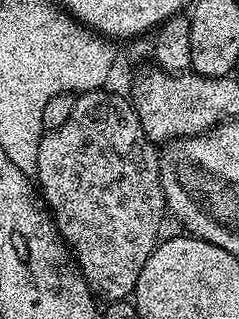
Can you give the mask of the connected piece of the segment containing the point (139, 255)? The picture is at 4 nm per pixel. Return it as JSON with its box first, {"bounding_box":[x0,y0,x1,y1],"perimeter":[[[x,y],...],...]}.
{"bounding_box":[34,88,166,302],"perimeter":[[[108,88],[83,91],[77,97],[74,104],[74,112],[70,112],[70,116],[66,119],[66,124],[62,124],[57,130],[47,131],[44,137],[41,138],[38,144],[34,178],[38,183],[39,193],[42,195],[47,209],[51,213],[52,221],[56,224],[56,229],[59,230],[61,236],[67,242],[69,250],[74,255],[74,261],[80,267],[80,273],[83,274],[84,279],[88,281],[88,287],[92,290],[93,295],[97,299],[107,300],[108,302],[118,302],[127,299],[135,291],[138,284],[138,276],[142,272],[146,260],[152,255],[152,251],[158,245],[158,239],[161,237],[160,221],[166,218],[166,203],[164,193],[162,192],[162,184],[160,183],[160,156],[157,147],[146,136],[146,132],[136,115],[135,106],[132,105],[125,95],[123,98],[120,94],[111,94]]]}

